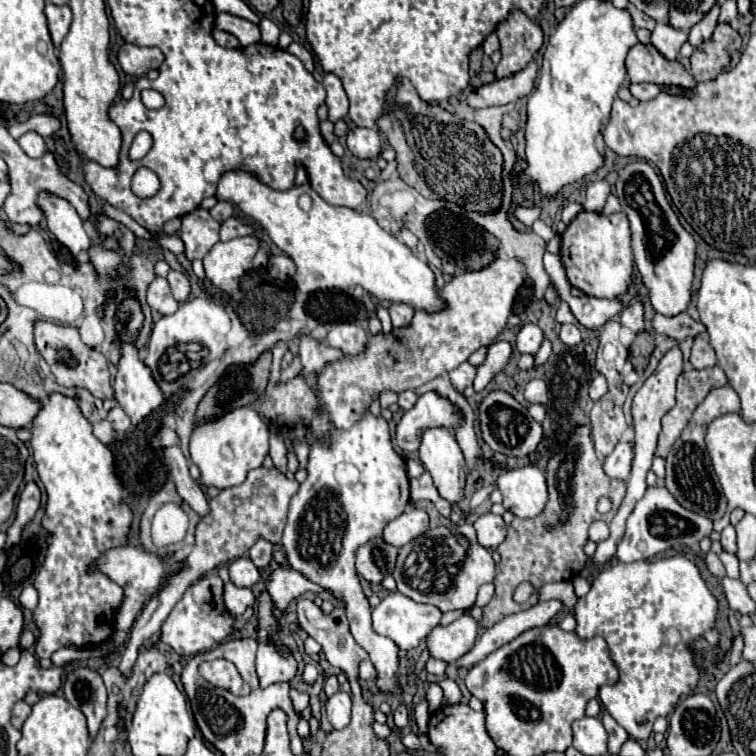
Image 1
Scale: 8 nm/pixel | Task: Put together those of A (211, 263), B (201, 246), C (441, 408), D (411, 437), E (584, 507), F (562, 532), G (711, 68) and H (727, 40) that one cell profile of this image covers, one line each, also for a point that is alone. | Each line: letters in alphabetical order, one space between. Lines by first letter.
A
B
C D
E F
G H

